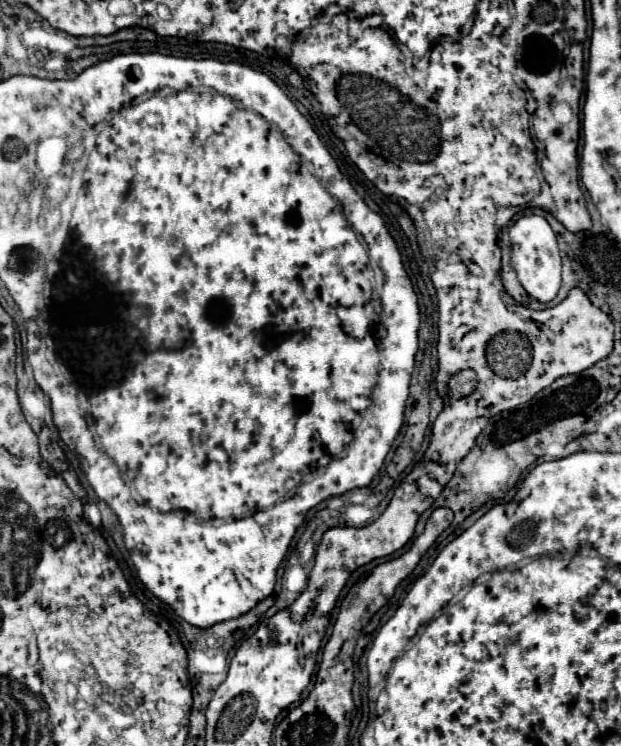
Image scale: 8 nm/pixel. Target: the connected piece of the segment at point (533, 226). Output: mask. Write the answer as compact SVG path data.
M524 215L510 227L510 241L512 241L512 267L518 273L518 279L526 293L540 303L550 303L560 289L560 253L556 235L550 229L548 221L538 215Z

